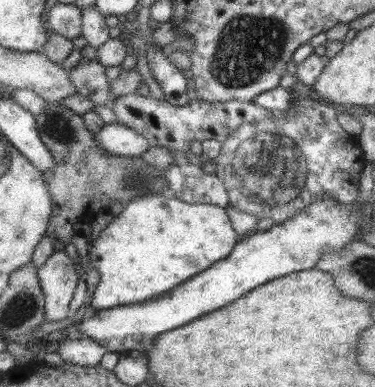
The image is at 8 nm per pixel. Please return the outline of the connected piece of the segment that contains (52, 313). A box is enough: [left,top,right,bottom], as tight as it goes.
[36,251,79,322]

